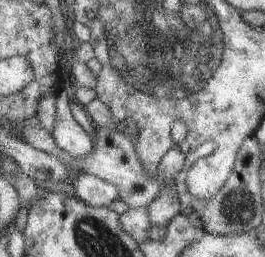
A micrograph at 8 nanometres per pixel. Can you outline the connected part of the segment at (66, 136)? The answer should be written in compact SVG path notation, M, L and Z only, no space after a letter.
M62 86L55 94L55 126L51 134L57 148L67 152L71 158L83 158L91 154L93 142L70 114L70 92Z

